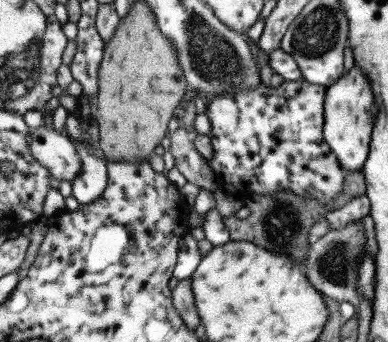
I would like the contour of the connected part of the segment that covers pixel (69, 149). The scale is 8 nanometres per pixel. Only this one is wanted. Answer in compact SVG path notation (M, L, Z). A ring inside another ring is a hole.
M40 126L30 128L29 148L32 158L48 169L48 172L58 180L72 182L82 172L82 160L76 152L74 141L65 133L59 132L54 127Z

